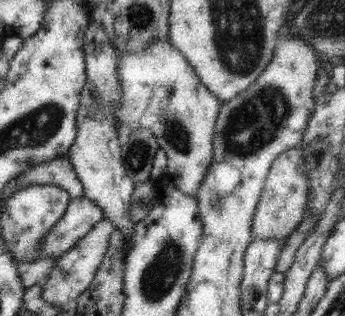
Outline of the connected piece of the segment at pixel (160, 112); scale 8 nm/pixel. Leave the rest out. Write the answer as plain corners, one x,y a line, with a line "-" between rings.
154,40
142,53
122,53
118,63
121,104
115,116
119,127
128,124
131,134
150,130
167,155
167,175
172,185
195,196
213,163
213,142
220,100
204,87
184,55
169,40

